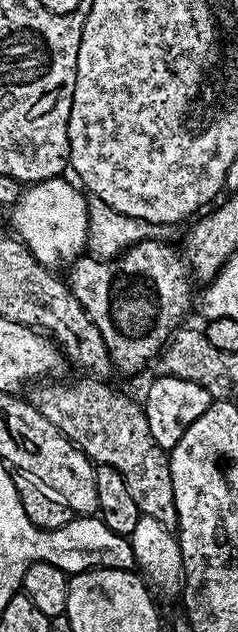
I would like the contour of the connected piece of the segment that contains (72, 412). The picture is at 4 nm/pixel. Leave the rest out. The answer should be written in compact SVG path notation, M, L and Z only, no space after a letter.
M84 378L88 380L76 380L73 384L52 384L56 382L44 382L39 385L40 388L36 392L34 397L34 403L36 409L38 409L43 416L50 422L54 422L54 426L59 430L67 440L71 440L76 447L81 448L89 458L91 458L93 464L99 466L101 464L109 464L114 470L118 470L122 474L122 478L126 482L126 490L130 490L131 496L134 498L134 502L138 502L138 510L140 515L149 516L150 518L158 518L158 522L162 522L162 526L166 526L170 529L177 527L176 522L176 507L174 506L174 482L170 478L170 470L168 469L168 457L169 453L162 447L158 446L158 442L154 442L154 434L150 434L150 422L146 422L146 414L143 407L139 403L136 404L128 396L123 396L116 388L111 388L108 382L105 382L100 378Z

